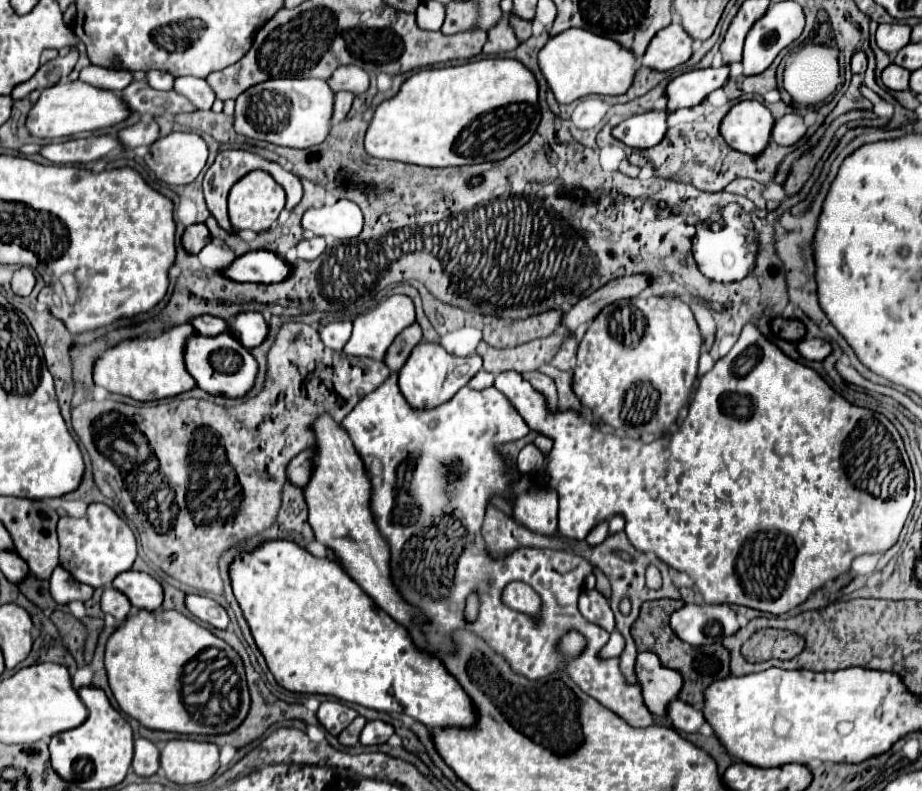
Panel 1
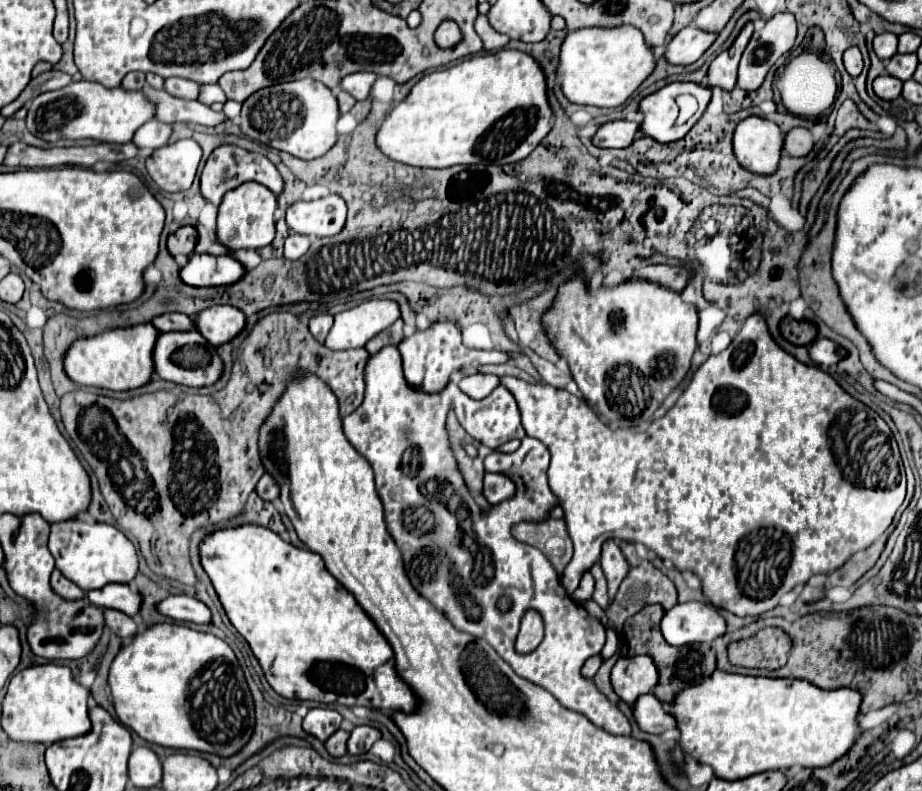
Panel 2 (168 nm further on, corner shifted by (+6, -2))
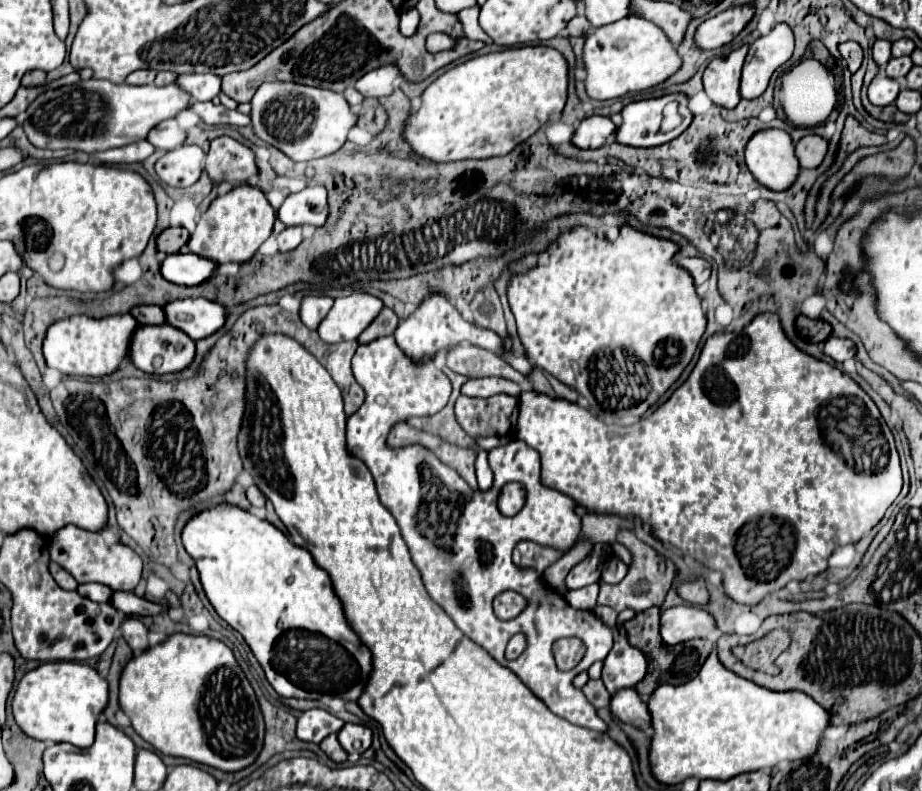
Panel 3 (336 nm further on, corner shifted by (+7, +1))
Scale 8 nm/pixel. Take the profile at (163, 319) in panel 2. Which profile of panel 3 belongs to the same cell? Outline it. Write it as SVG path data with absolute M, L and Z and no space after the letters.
M139 306L133 308L131 314L139 320L139 324L165 324L165 314L161 306Z

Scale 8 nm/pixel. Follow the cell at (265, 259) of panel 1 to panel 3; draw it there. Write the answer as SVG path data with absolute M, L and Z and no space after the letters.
M171 254L161 262L163 278L181 286L197 286L209 280L215 274L215 268L215 262L197 254Z

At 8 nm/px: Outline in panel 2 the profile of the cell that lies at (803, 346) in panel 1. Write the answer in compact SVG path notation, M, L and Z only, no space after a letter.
M816 339L812 345L810 345L810 357L814 363L822 365L822 367L832 367L836 365L840 359L846 357L846 351L836 343L836 341L830 341L830 339Z

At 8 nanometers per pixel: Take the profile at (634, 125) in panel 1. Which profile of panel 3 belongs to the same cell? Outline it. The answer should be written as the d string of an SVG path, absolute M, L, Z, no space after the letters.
M589 116L585 118L575 136L573 136L573 144L579 148L601 148L607 140L611 140L615 136L617 126L611 122L611 118L607 116Z

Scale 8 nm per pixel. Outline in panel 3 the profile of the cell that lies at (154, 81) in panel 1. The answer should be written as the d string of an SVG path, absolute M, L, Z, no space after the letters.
M179 74L175 84L199 102L213 100L221 90L221 78L215 74Z

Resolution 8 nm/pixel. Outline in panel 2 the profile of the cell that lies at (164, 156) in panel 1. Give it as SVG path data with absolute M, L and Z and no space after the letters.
M182 139L156 149L148 161L148 173L162 191L186 191L190 189L202 149L192 139Z

